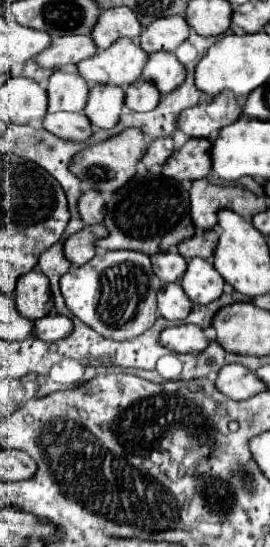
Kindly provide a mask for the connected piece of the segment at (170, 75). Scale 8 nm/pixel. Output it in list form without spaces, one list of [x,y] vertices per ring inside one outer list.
[[[154,53],[150,55],[144,71],[142,71],[142,79],[154,83],[162,95],[174,91],[174,87],[182,85],[182,79],[186,79],[186,67],[176,59],[174,53]]]

